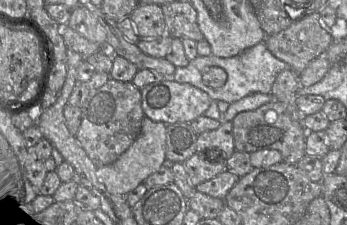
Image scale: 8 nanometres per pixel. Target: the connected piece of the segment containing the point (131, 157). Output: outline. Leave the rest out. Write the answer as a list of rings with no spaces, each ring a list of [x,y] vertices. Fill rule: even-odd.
[[[145,116],[141,131],[131,146],[113,163],[97,167],[96,175],[110,193],[127,195],[166,163],[166,126],[165,123],[150,120]]]

